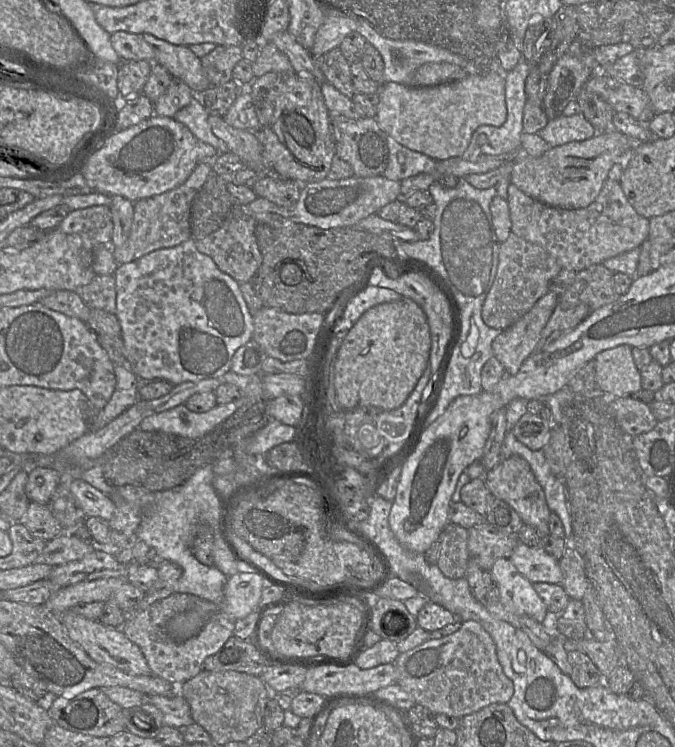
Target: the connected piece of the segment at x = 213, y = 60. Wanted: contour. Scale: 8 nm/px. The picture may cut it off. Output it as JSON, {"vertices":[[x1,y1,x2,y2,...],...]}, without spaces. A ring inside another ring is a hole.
{"vertices":[[217,45,201,58,201,64,211,85,221,85,232,79,233,68,242,59,241,46]]}

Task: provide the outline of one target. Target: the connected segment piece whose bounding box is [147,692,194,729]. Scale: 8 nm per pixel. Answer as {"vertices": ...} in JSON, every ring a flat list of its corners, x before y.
{"vertices":[[178,692,170,696,151,695,147,702,162,712,165,726,180,729,194,722,189,704]]}

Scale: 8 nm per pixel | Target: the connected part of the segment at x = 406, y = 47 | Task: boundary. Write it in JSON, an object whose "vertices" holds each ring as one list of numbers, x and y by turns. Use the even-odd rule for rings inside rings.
{"vertices":[[356,19,358,21,356,31,369,44,374,46,382,56,384,62,383,78,385,82,396,82,402,85,412,86,412,78,415,71,426,63,447,62,469,70,469,62,463,56,453,53,448,49,415,40,391,40,381,36,366,19]]}

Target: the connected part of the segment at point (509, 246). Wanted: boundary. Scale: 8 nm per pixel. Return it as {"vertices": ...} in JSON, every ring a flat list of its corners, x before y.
{"vertices":[[511,232,500,246,497,274,482,307,485,324,502,331,514,325,550,291,550,282,562,269,545,248]]}

